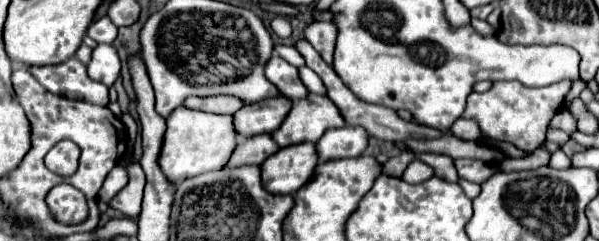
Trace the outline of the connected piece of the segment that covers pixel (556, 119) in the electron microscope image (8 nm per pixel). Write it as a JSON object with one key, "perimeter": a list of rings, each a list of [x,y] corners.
{"perimeter":[[[566,109],[558,111],[550,121],[549,127],[559,128],[571,135],[577,130],[576,119]]]}

